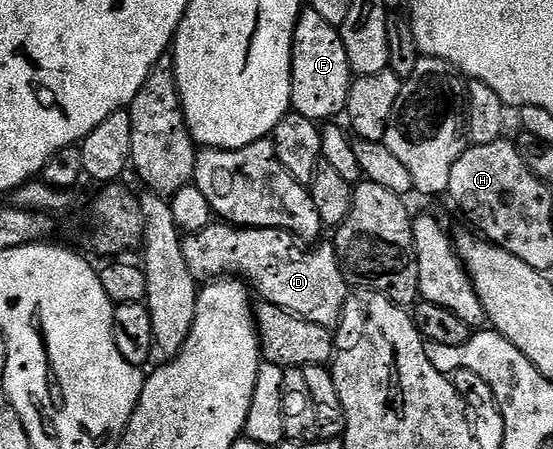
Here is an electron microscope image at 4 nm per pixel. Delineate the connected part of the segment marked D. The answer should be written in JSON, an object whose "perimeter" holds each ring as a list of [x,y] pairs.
{"perimeter":[[[213,222],[201,232],[183,237],[182,254],[198,282],[239,278],[263,303],[282,306],[306,322],[335,330],[348,305],[350,281],[340,269],[335,243],[324,243],[305,246],[281,228],[237,228],[227,222]]]}

